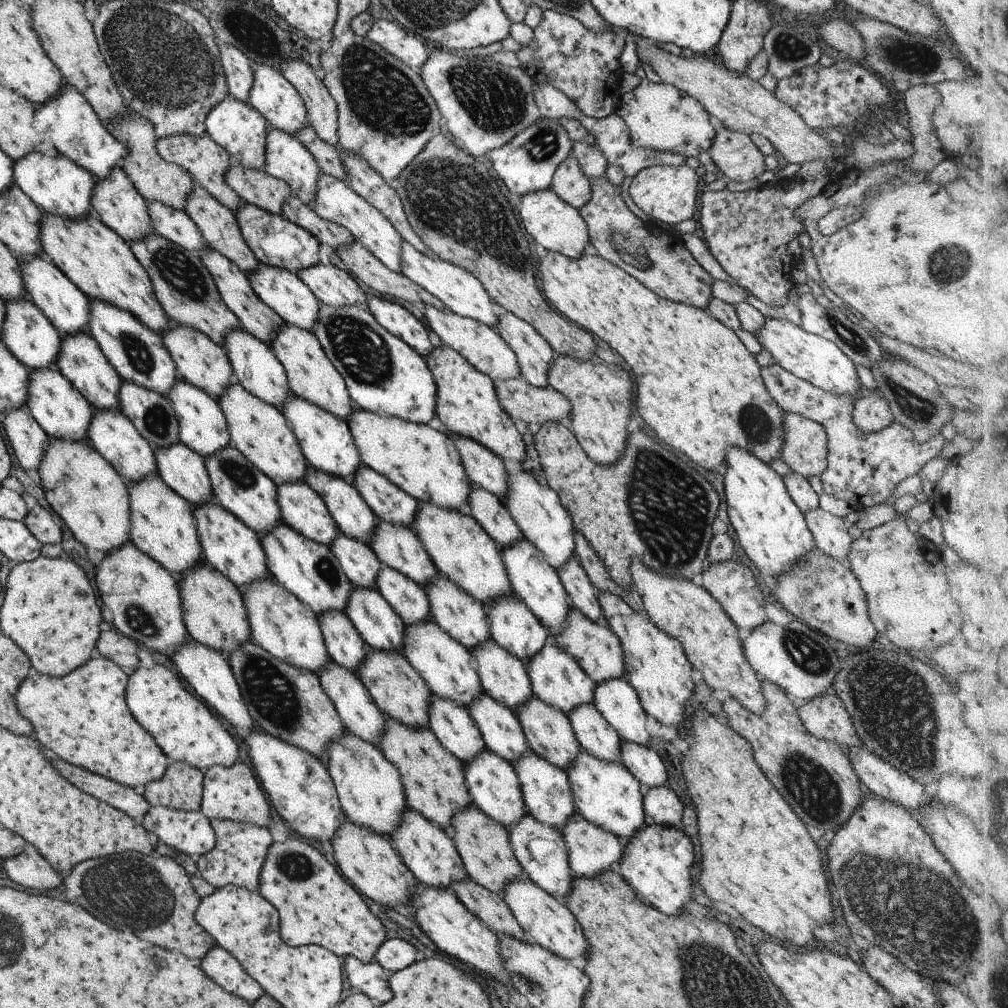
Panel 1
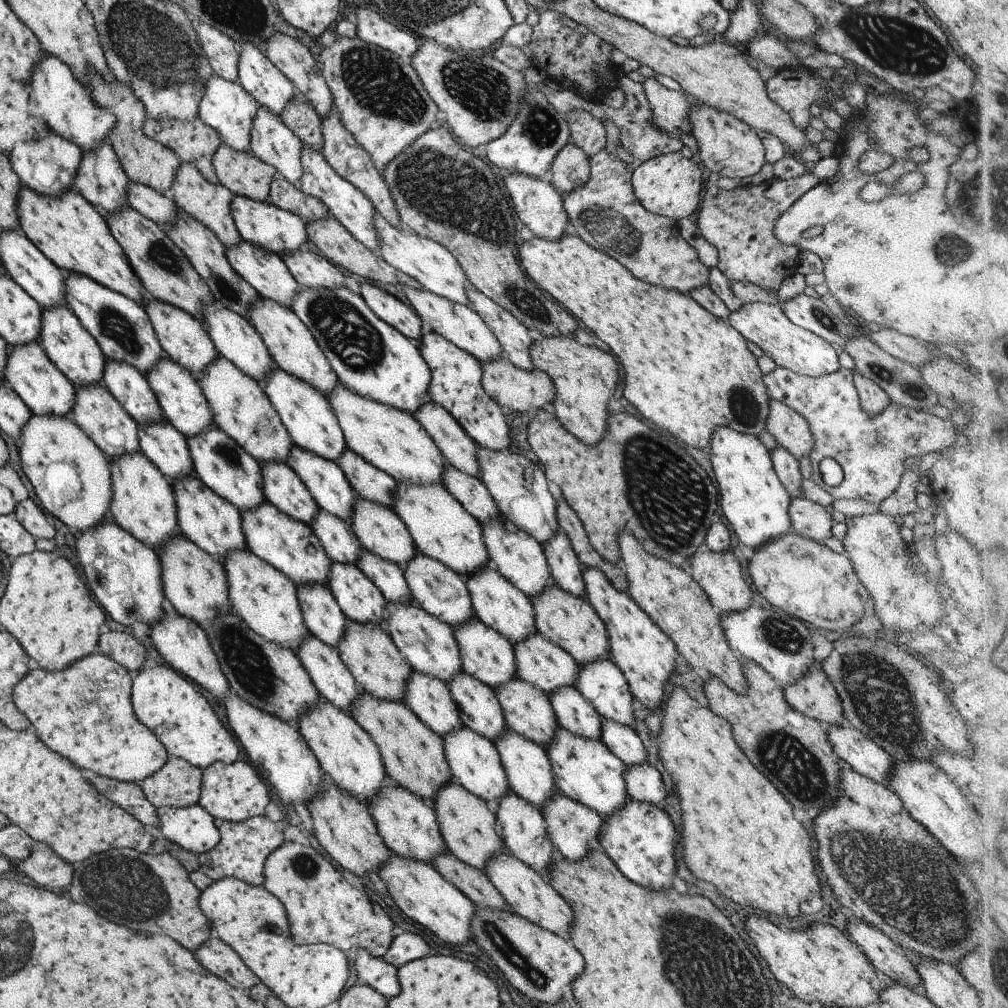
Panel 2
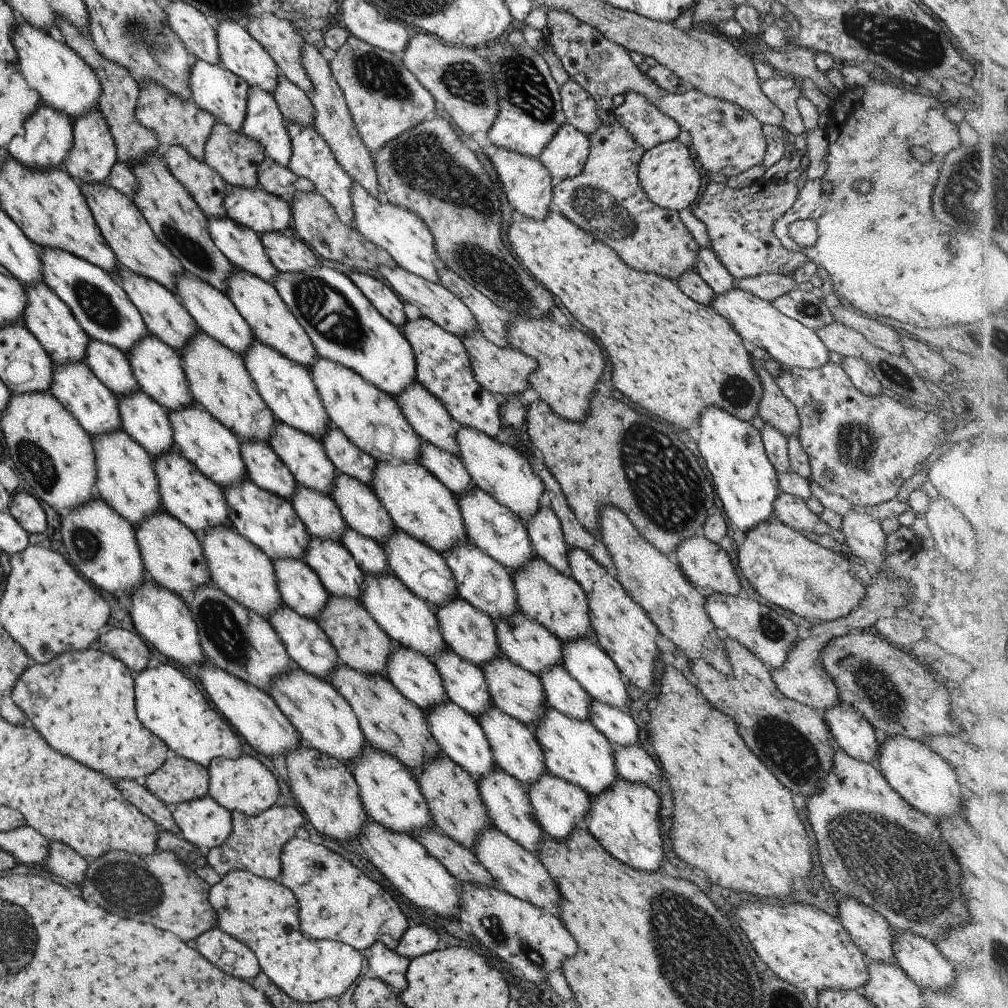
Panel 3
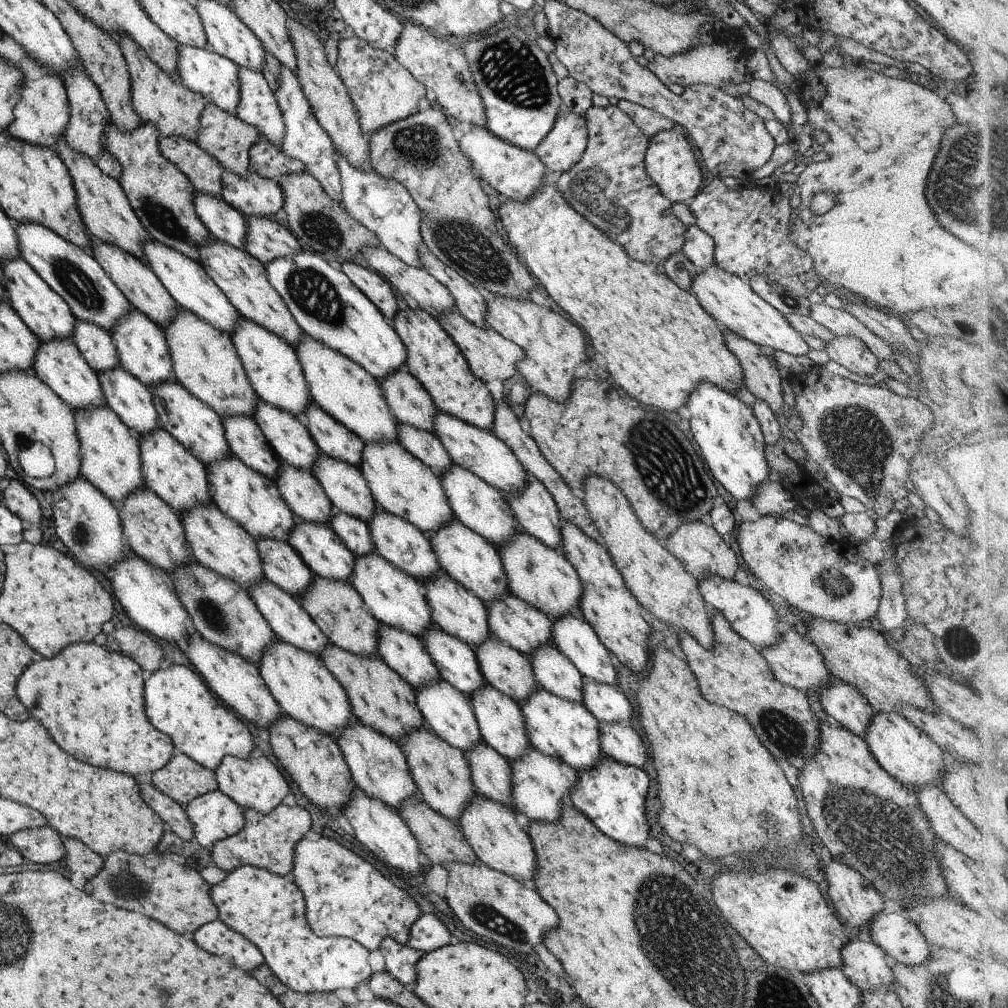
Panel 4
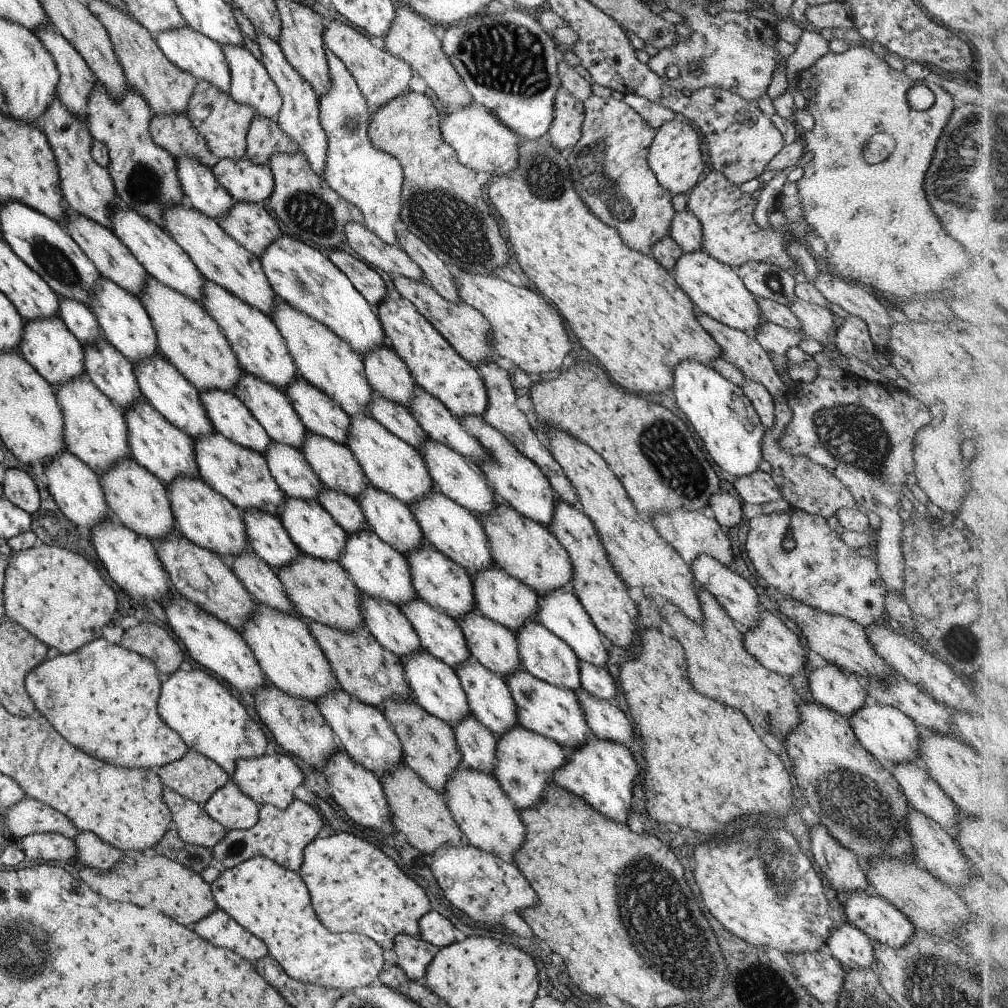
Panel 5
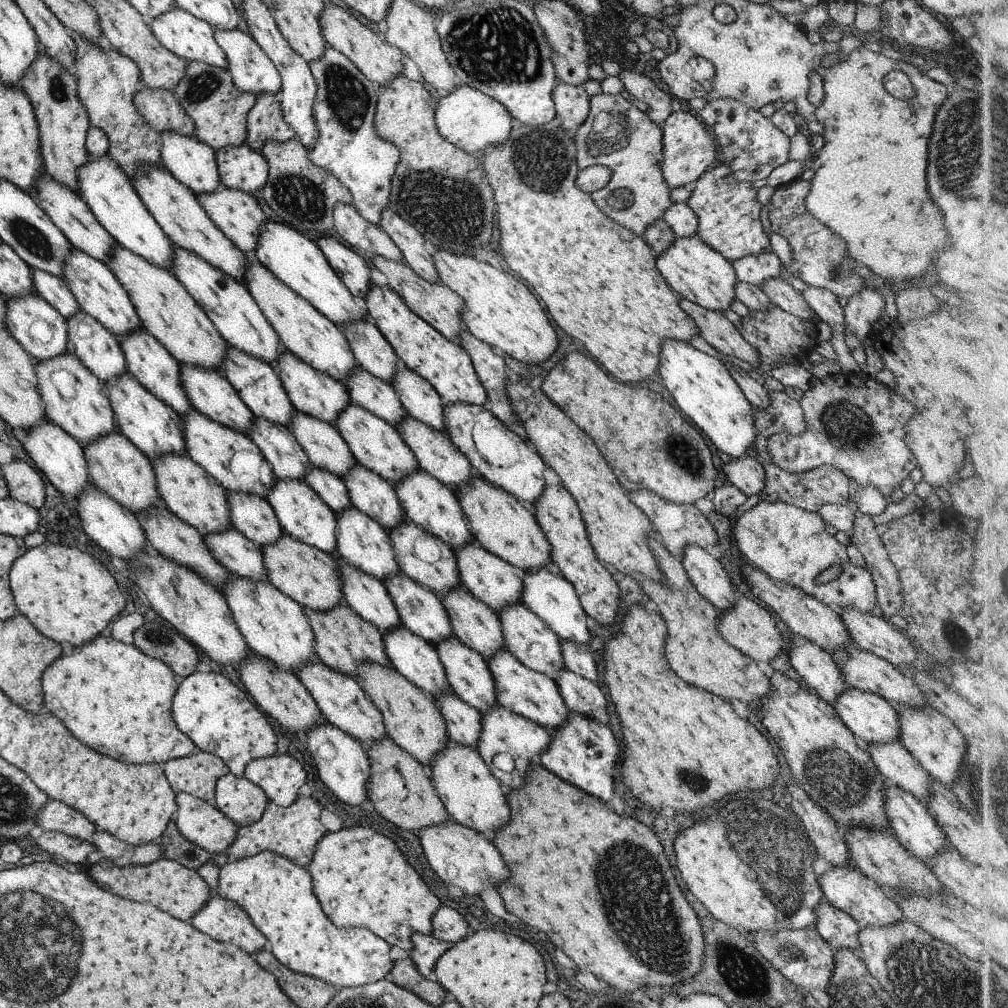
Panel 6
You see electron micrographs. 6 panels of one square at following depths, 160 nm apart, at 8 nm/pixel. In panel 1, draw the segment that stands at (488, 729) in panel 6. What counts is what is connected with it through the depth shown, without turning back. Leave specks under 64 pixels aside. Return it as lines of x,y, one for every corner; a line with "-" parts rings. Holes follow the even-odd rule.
578,814
567,820
565,826
560,828
559,832
565,842
565,846
567,846
567,863
574,877
595,878
601,872
617,872
623,843
616,839
611,832
605,832
599,826
586,822

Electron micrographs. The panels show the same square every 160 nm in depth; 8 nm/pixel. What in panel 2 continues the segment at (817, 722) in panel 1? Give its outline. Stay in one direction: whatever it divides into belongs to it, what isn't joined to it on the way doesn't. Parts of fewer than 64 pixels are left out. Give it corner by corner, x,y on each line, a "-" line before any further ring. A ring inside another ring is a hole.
819,663
807,669
795,682
785,685
782,695
790,707
829,726
849,727
841,701

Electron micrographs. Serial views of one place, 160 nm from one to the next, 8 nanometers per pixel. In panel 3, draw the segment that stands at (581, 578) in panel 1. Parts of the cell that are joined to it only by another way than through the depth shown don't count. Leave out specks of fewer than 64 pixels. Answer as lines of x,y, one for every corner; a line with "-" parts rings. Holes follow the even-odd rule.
540,506
537,514
533,514
524,527
531,542
534,557
540,557
551,568
571,578
569,562
567,562
569,548
565,545
559,520
551,508

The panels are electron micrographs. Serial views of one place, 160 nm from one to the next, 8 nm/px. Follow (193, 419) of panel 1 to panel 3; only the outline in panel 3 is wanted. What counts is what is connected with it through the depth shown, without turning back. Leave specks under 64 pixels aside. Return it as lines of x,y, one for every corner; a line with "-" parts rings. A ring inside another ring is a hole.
147,333
147,336
141,338
141,342
135,342
131,346
131,350
126,354
131,373
137,382
137,387
168,412
173,410
181,410
185,406
194,404
189,390
187,390
187,378
183,373
181,358
178,353
169,348
167,344
163,344
161,340
157,340
153,334

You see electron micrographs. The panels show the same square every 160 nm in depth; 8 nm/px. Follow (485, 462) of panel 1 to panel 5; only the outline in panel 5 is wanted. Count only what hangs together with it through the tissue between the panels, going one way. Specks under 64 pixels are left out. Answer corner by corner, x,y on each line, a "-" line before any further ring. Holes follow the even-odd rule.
384,343
361,355
365,378
375,393
407,408
415,392
405,363

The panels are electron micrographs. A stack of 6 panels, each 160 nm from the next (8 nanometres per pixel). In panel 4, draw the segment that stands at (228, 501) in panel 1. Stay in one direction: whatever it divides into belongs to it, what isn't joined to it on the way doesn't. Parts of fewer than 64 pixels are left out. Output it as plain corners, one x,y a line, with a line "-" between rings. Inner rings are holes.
175,379
147,385
155,407
158,424
166,430
177,442
180,442
195,458
205,466
231,454
226,445
223,425
218,414
197,400
188,390
185,390

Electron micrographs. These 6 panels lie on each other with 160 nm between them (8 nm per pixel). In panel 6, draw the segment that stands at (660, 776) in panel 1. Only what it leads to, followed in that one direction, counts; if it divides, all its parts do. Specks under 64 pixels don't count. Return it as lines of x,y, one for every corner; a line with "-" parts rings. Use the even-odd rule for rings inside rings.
558,638
558,641
564,668
595,683
597,680
597,668
595,656
590,649
579,648
573,641
568,641
567,639

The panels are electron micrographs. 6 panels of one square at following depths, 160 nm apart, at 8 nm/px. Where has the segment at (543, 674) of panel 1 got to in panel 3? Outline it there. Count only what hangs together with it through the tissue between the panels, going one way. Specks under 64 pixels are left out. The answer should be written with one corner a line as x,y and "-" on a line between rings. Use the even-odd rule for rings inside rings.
520,611
511,614
509,618
494,622
495,638
502,655
513,662
513,665
527,670
533,676
539,676
543,670
557,666
561,659
561,642
548,632
541,624
528,620

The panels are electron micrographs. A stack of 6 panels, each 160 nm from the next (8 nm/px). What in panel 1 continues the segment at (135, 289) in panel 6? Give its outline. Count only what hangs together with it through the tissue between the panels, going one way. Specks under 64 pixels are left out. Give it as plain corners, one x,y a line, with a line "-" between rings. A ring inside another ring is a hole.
235,381
223,390
222,396
219,396
216,402
227,424
230,445
239,450
258,472
267,476
275,486
285,482
304,482
308,465
278,408
261,402

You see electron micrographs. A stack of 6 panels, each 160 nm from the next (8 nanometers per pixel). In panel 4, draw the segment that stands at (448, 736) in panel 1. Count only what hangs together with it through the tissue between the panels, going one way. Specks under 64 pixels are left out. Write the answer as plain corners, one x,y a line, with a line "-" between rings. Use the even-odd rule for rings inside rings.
378,622
376,628
376,654
391,670
394,670
413,689
428,683
431,679
439,679
438,670
433,666
431,657
427,654
421,638
405,632
403,629

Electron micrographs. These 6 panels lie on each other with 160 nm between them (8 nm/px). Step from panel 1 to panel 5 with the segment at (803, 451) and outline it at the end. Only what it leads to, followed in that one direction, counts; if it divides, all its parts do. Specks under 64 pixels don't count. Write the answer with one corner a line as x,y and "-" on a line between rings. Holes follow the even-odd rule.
697,307
694,308
694,315
701,328
704,328
704,331
717,344
720,349
720,358
735,365
742,372
745,379
762,384
772,396
772,400
780,401
787,398
787,393
789,392
787,386
781,381
781,378
774,370
771,359
755,338
749,338
742,330
721,324
714,318
703,314

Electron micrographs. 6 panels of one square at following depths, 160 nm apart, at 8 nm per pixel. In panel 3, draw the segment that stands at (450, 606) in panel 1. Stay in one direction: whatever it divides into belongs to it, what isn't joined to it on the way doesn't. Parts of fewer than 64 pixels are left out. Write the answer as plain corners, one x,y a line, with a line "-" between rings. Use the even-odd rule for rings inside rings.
396,529
389,536
389,540
382,543
381,546
387,556
389,573
396,577
409,592
415,594
417,598
421,598
423,602
433,608
439,608
439,606
445,606
449,600
458,597
455,580
453,580
451,570
447,568
442,555
425,546
423,542

